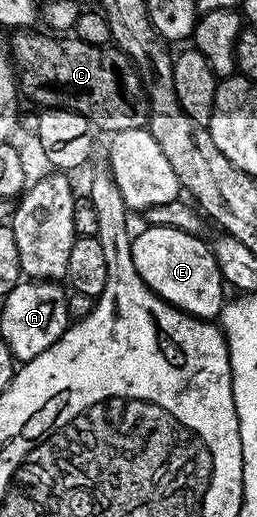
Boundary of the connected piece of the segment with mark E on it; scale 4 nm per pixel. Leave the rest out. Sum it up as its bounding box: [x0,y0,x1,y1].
[132,224,224,320]

